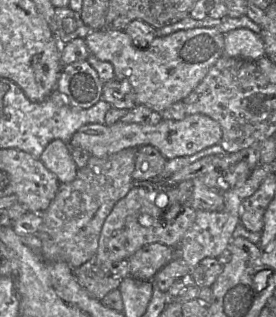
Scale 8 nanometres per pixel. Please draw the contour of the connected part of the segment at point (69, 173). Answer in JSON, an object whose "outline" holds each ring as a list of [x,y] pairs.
{"outline":[[[51,141],[40,156],[40,161],[52,172],[59,183],[72,182],[77,174],[77,166],[71,155],[71,148],[65,142]]]}

